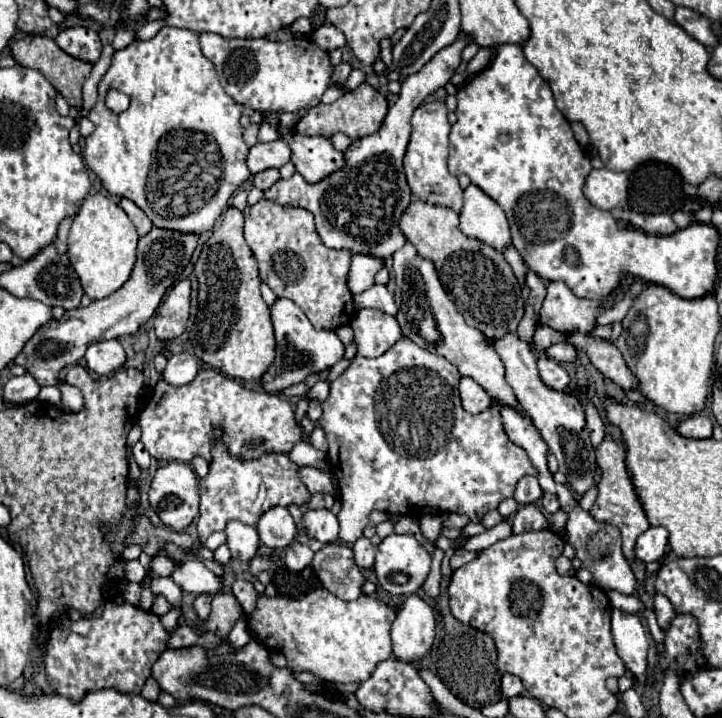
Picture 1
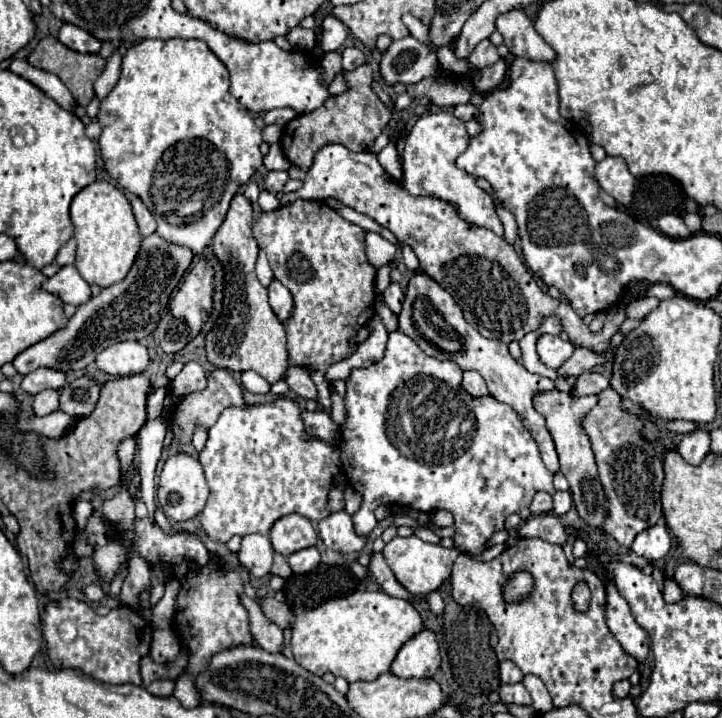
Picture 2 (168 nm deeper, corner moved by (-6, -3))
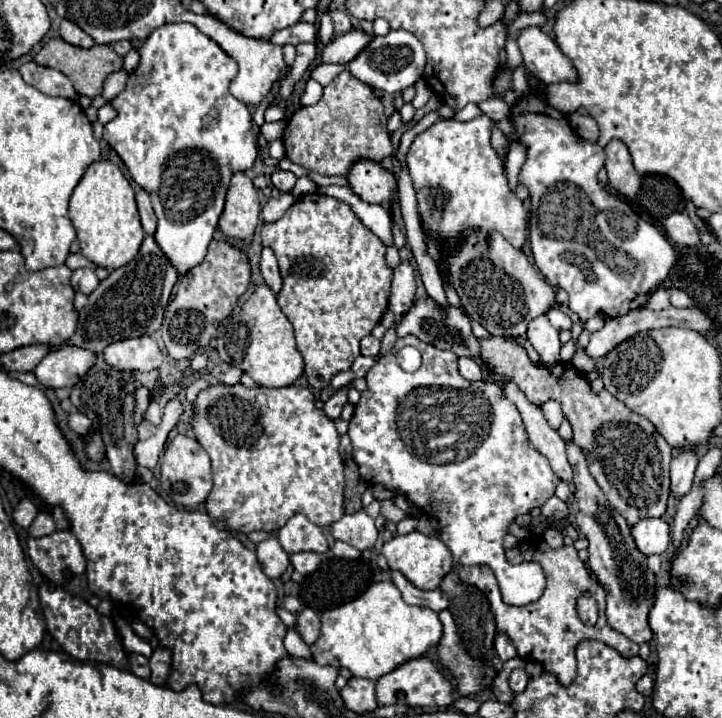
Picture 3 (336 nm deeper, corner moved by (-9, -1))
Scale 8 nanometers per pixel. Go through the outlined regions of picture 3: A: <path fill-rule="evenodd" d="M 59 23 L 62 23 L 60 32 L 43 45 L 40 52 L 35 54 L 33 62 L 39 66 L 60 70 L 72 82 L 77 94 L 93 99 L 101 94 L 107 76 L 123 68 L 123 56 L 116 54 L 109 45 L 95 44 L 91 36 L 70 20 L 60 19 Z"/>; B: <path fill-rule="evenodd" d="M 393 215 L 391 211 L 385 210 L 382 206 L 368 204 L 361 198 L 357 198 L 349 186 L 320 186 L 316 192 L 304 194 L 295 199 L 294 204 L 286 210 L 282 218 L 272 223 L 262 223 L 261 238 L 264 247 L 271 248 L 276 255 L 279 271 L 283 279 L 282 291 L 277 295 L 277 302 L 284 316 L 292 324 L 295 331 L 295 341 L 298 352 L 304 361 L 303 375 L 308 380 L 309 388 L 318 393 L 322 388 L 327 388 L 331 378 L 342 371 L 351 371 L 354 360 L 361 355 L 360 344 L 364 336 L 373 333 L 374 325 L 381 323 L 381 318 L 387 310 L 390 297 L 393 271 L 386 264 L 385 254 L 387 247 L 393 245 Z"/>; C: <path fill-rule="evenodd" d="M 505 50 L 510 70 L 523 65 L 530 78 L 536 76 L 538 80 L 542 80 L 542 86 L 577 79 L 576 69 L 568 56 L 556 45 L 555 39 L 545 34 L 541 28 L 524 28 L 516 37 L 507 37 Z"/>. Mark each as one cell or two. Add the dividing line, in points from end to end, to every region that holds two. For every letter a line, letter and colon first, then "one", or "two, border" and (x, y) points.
A: two, border (56, 35), (80, 47), (88, 48), (95, 45)
B: two, border (316, 191), (343, 201), (359, 221), (386, 247)
C: two, border (515, 37), (514, 39), (523, 64)

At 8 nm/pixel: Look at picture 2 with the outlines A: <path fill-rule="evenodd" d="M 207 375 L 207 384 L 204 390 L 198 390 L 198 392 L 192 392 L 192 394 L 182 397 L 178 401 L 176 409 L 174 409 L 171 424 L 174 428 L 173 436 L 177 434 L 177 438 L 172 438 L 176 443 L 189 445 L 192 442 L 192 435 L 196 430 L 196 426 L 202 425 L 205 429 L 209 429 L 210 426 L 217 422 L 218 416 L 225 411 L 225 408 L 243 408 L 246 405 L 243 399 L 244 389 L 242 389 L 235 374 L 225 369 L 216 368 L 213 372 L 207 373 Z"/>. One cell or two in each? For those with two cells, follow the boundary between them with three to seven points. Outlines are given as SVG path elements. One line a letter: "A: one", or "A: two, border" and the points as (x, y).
A: one

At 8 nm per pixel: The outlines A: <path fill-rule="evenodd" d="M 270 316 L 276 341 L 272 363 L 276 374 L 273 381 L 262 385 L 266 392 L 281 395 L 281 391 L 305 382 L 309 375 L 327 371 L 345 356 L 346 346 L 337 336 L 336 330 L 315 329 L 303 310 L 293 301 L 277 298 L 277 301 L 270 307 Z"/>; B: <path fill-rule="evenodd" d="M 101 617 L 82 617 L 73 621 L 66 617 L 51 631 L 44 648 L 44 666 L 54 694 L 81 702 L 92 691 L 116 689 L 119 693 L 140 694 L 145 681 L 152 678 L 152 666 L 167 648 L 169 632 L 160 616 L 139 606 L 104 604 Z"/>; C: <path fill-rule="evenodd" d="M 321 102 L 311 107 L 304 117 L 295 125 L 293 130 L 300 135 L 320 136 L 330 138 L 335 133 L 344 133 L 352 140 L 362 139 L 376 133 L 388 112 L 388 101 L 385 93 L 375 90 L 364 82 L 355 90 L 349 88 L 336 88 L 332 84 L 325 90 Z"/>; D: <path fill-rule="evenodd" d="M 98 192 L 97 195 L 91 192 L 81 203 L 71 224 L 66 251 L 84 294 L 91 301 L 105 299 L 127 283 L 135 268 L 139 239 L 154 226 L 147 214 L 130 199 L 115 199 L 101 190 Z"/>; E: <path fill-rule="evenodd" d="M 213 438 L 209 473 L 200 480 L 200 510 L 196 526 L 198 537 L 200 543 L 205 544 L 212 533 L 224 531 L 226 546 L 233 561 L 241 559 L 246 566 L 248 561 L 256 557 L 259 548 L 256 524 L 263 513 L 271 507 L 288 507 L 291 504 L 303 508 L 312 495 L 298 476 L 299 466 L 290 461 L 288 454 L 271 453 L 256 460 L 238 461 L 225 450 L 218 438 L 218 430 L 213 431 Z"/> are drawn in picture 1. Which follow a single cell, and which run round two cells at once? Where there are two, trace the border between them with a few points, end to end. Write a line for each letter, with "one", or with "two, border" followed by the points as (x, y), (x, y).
A: one
B: one
C: two, border (352, 91), (345, 92), (328, 104), (320, 102)
D: two, border (118, 199), (118, 206), (132, 222), (139, 238)
E: two, border (255, 526), (245, 524), (238, 519), (232, 519), (224, 526), (224, 530)

